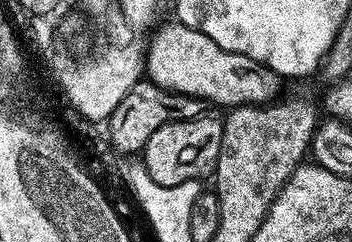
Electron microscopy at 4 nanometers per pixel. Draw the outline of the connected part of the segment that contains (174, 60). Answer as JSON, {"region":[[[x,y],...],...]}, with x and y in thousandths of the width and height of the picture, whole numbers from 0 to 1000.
{"region":[[[457,99],[435,120],[438,153],[432,132],[409,215],[409,298],[426,339],[474,380],[534,397],[565,421],[588,413],[597,430],[634,430],[642,455],[699,430],[764,426],[787,401],[781,393],[801,331],[770,281],[750,277],[702,227],[614,190],[591,140],[531,99]]]}

